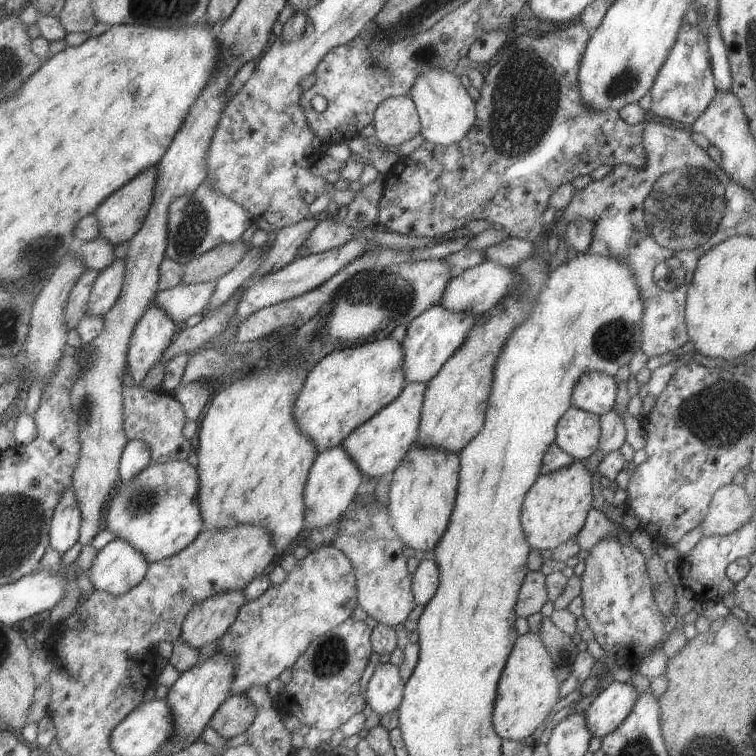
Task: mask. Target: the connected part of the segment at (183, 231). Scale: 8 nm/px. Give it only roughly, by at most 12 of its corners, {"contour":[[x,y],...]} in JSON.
{"contour":[[203,182],[169,204],[164,258],[183,266],[253,217]]}

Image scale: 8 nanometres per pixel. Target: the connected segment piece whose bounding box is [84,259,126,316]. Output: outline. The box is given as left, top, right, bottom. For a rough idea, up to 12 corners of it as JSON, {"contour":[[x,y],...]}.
{"contour":[[115,259],[93,282],[85,315],[102,316],[121,292],[123,259]]}

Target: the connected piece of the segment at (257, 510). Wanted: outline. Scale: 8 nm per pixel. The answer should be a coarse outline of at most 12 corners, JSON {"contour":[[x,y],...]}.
{"contour":[[312,365],[225,385],[198,424],[206,530],[305,531]]}

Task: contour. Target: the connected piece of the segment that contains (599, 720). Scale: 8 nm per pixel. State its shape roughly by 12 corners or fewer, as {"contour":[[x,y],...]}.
{"contour":[[613,681],[582,713],[591,737],[609,735],[637,699]]}

